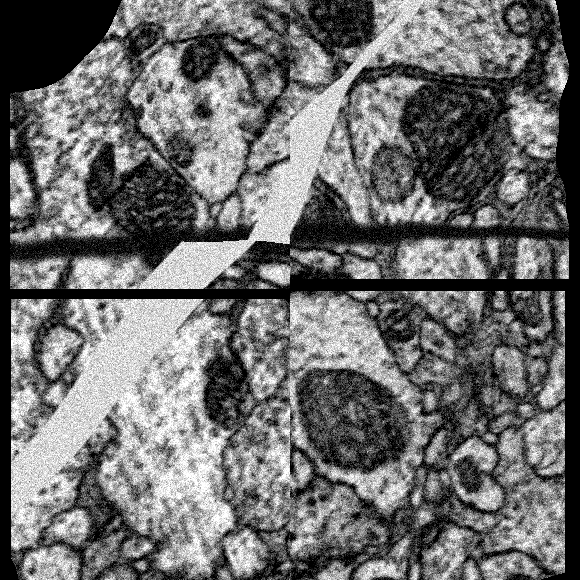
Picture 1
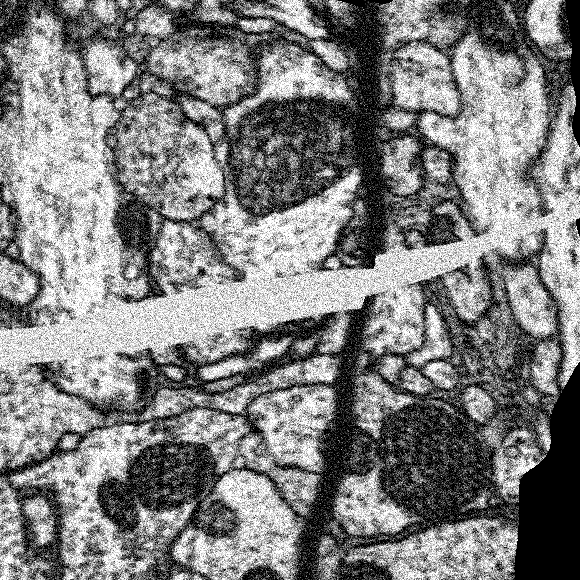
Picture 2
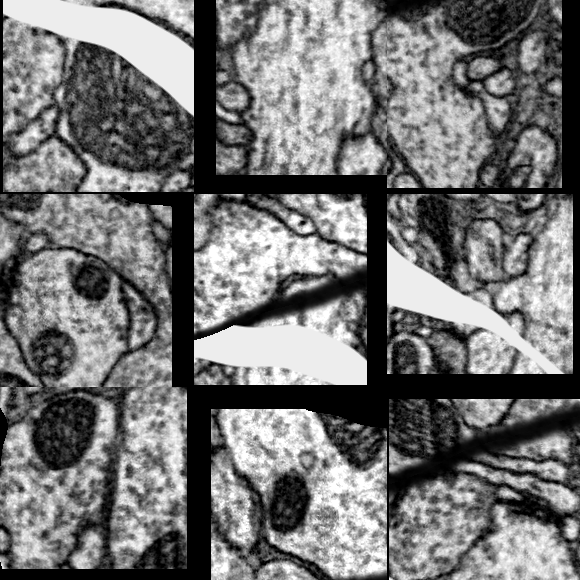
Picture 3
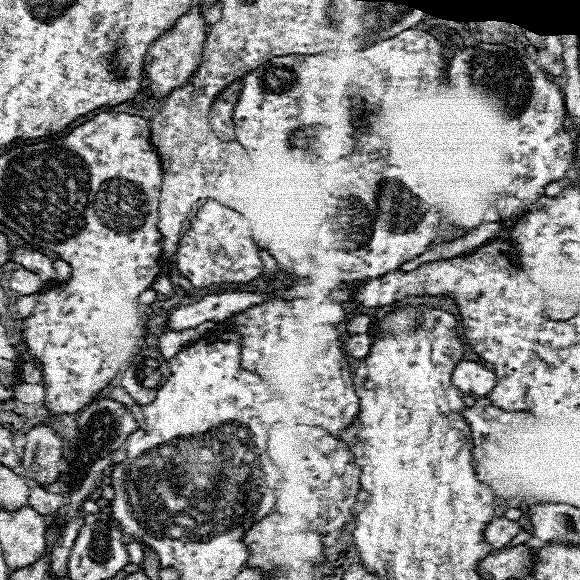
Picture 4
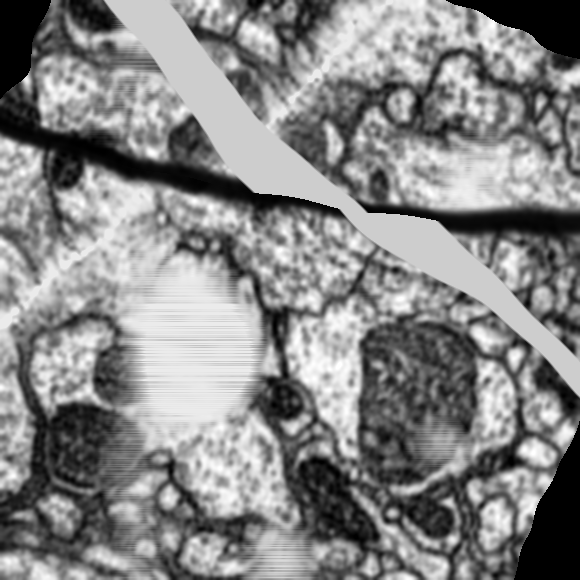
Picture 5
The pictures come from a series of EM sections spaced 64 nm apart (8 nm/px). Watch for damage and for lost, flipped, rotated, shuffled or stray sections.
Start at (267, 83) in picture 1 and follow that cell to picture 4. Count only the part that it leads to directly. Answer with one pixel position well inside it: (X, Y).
(221, 110)

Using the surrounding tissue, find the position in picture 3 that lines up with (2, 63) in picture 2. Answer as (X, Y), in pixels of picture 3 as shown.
(257, 151)

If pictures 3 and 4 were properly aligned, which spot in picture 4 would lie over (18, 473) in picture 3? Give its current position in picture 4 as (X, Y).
(546, 128)

